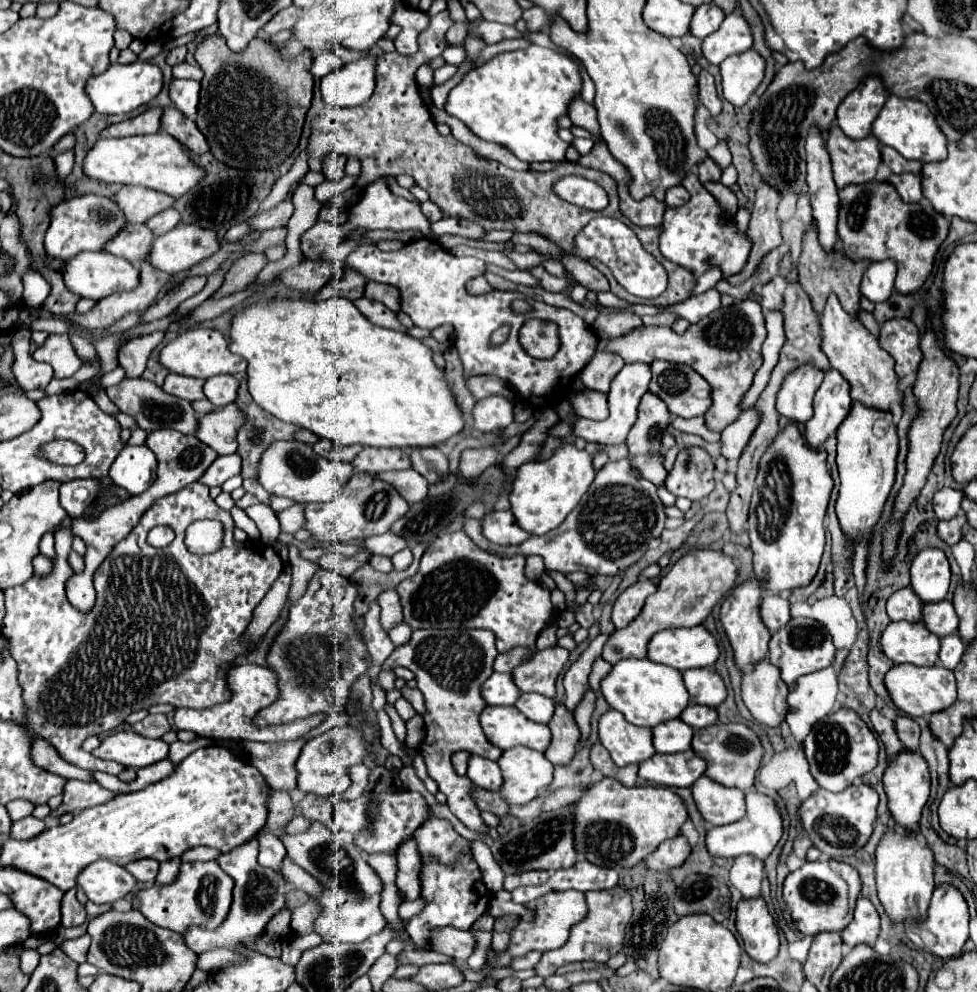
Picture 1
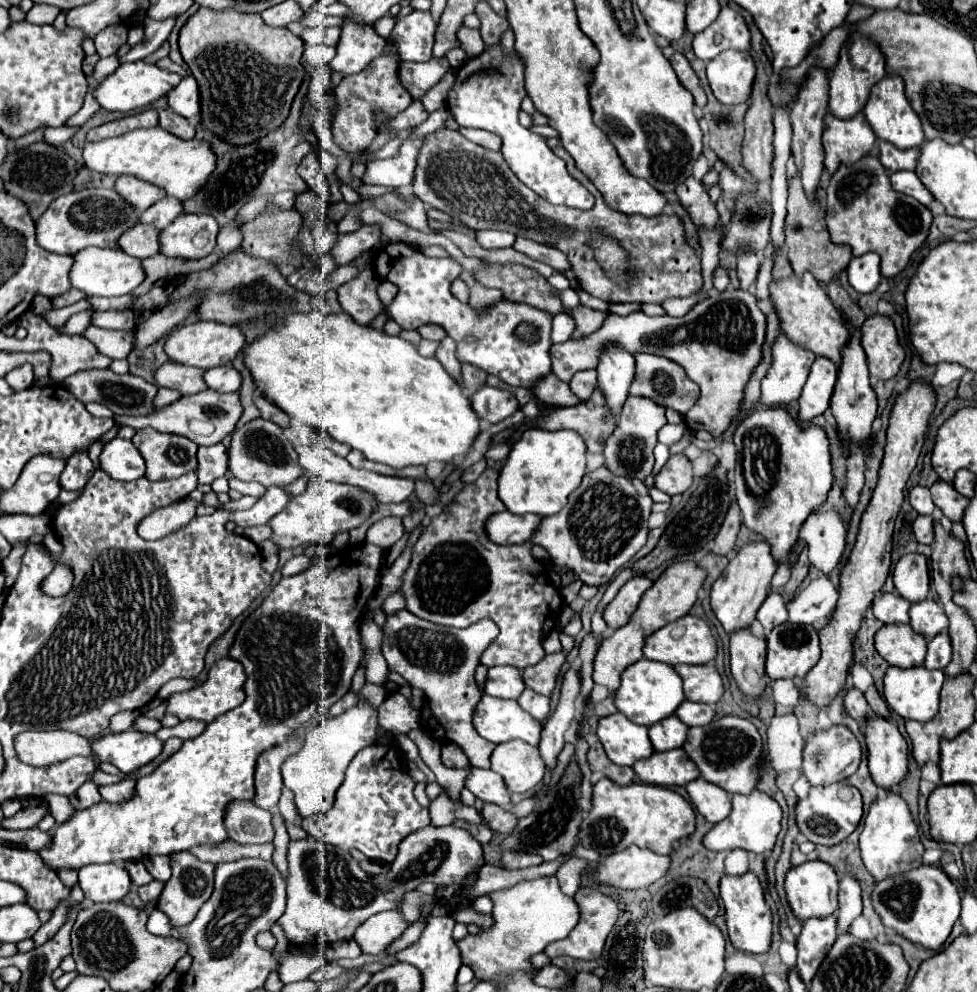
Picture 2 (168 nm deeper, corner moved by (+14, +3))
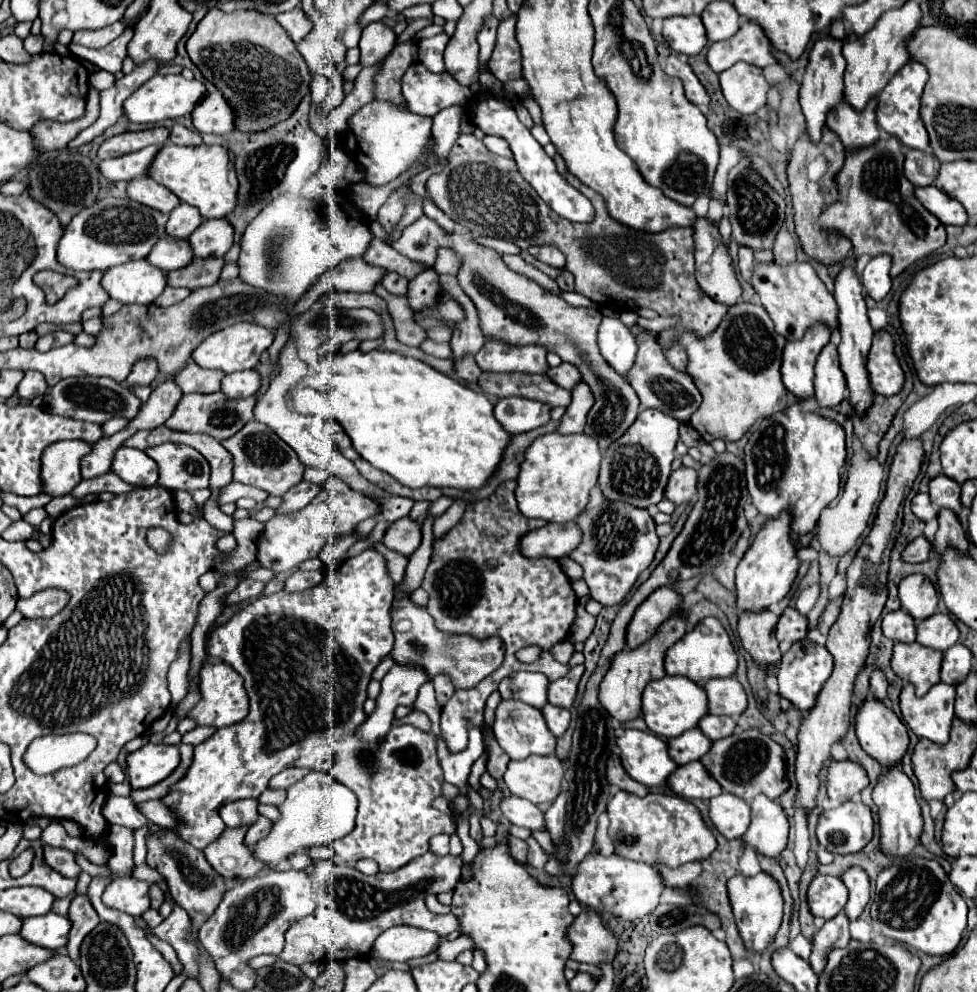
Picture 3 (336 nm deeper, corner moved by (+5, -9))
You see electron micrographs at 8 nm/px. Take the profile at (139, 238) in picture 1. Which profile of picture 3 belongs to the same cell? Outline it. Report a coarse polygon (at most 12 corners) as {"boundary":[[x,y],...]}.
{"boundary":[[164,236],[146,258],[170,272],[190,264],[188,240]]}

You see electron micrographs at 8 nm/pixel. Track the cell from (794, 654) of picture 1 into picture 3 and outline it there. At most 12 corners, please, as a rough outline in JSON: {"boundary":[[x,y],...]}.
{"boundary":[[808,638],[782,656],[780,696],[802,712],[832,674],[832,654]]}

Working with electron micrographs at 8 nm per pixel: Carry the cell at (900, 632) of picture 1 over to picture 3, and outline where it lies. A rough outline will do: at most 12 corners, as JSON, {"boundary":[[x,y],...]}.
{"boundary":[[894,644],[892,670],[926,694],[940,682],[942,652]]}

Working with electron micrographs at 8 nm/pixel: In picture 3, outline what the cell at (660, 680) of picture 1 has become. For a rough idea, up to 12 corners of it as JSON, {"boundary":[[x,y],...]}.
{"boundary":[[688,678],[652,680],[642,718],[674,738],[706,714],[704,688]]}

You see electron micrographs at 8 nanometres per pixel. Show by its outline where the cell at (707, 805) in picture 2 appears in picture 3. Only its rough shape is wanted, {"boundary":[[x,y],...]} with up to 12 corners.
{"boundary":[[728,792],[710,800],[710,820],[726,838],[740,838],[750,806]]}

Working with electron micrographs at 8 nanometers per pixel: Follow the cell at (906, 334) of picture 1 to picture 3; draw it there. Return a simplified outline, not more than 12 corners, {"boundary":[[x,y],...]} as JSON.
{"boundary":[[890,332],[874,334],[866,368],[876,394],[894,396],[906,378]]}

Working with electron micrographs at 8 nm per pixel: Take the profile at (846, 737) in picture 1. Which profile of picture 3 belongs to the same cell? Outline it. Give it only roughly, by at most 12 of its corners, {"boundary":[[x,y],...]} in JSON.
{"boundary":[[832,760],[826,792],[834,804],[868,786],[862,764]]}

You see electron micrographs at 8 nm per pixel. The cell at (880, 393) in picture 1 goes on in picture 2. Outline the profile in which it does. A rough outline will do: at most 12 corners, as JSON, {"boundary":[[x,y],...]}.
{"boundary":[[811,272],[771,280],[783,334],[839,366],[849,332]]}

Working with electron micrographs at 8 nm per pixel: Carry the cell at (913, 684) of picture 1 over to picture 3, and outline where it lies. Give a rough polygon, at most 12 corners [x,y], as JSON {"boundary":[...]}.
{"boundary":[[938,682],[924,696],[906,684],[900,712],[922,738],[944,744],[956,690]]}

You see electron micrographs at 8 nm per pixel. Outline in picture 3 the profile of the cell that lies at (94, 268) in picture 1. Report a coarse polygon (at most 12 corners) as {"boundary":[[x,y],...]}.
{"boundary":[[132,260],[108,268],[102,288],[120,304],[152,304],[166,272]]}

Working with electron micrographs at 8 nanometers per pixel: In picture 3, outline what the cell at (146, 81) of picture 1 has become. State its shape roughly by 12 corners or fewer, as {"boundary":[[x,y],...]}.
{"boundary":[[154,74],[126,98],[124,116],[156,124],[188,116],[206,88]]}

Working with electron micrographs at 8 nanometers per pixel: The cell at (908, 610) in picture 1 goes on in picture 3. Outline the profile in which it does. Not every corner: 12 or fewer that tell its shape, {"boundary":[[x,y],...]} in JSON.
{"boundary":[[904,610],[882,618],[882,632],[894,642],[916,640],[914,618]]}

